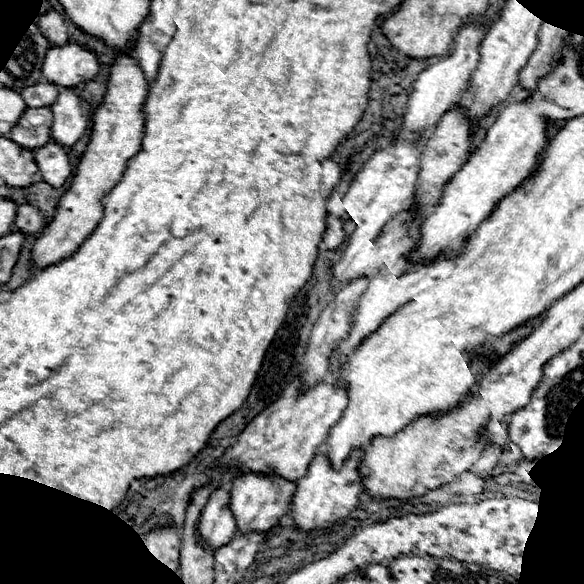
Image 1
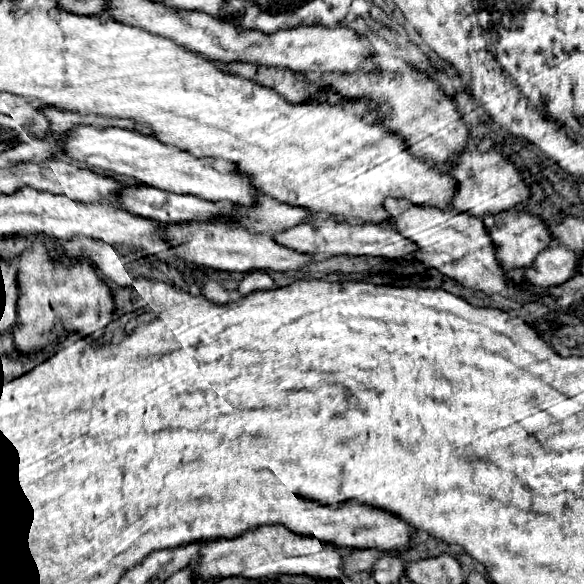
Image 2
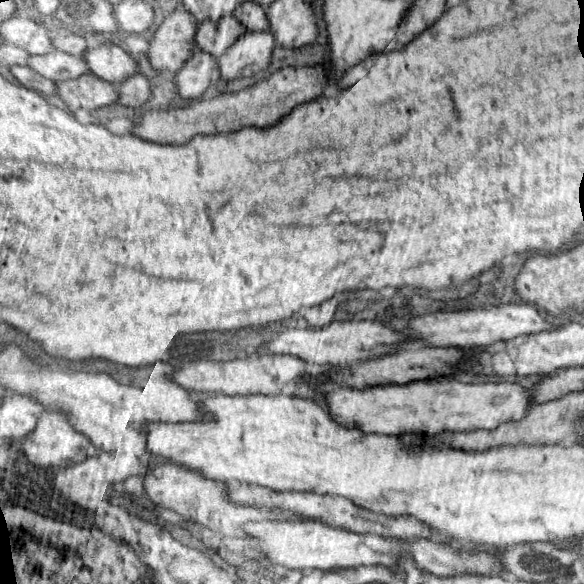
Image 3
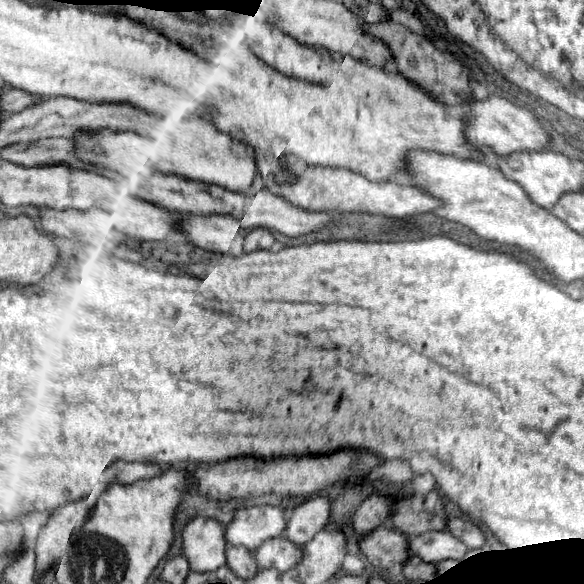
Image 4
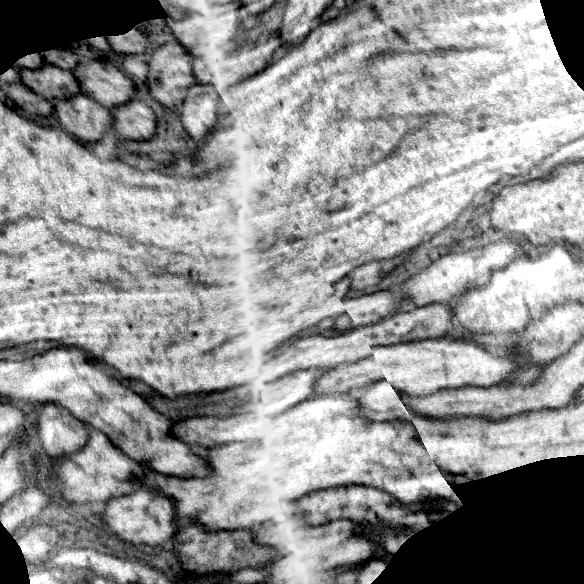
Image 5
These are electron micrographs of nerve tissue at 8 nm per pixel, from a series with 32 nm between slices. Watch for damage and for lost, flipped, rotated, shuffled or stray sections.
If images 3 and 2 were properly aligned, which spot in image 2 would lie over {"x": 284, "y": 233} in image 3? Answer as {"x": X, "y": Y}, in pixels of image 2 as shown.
{"x": 293, "y": 358}

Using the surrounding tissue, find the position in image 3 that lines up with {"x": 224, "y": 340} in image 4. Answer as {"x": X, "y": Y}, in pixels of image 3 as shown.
{"x": 341, "y": 199}

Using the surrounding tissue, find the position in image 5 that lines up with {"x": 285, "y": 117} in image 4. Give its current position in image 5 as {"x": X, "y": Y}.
{"x": 344, "y": 453}

